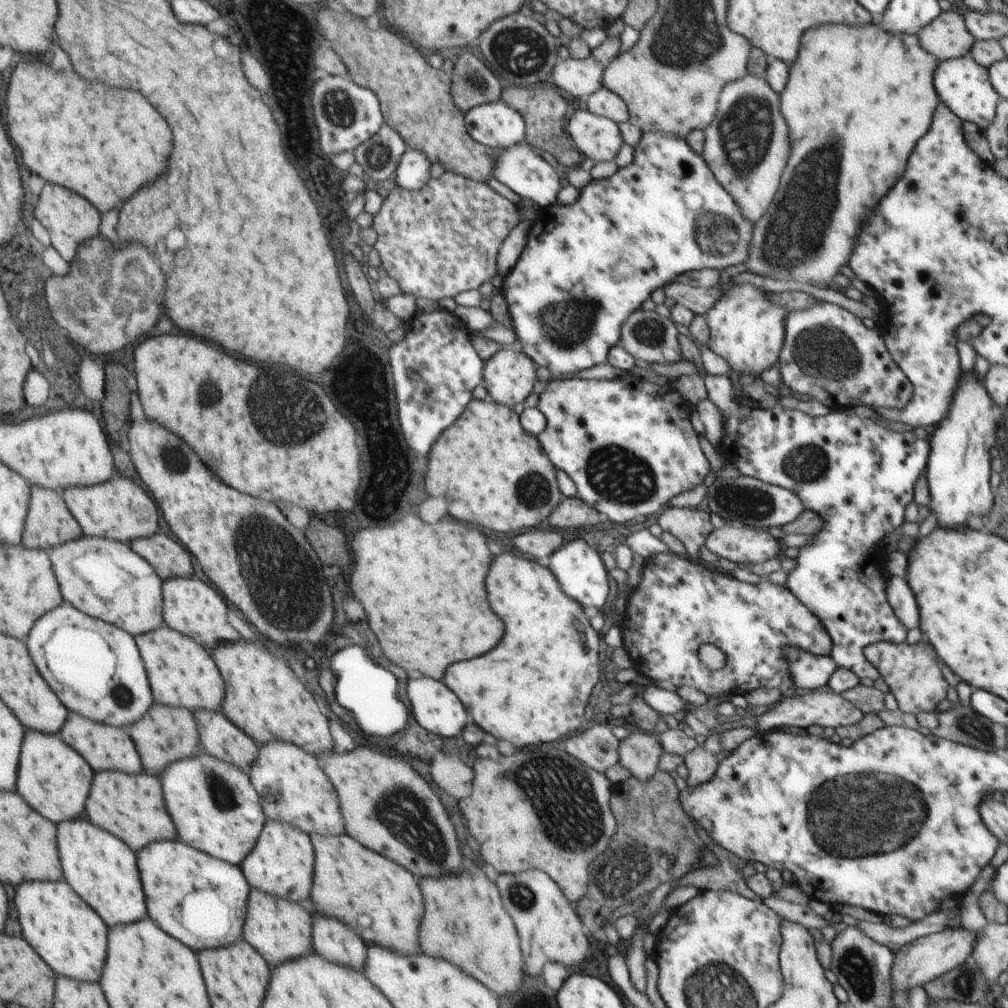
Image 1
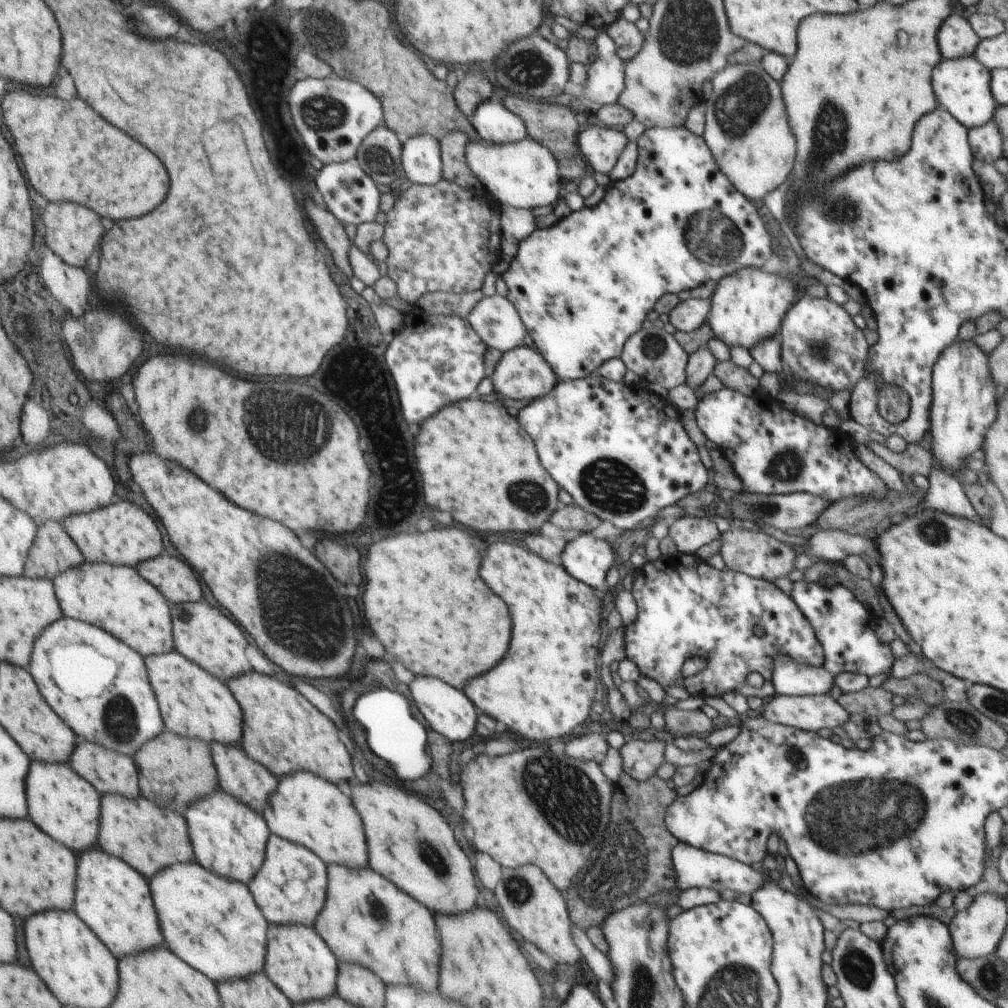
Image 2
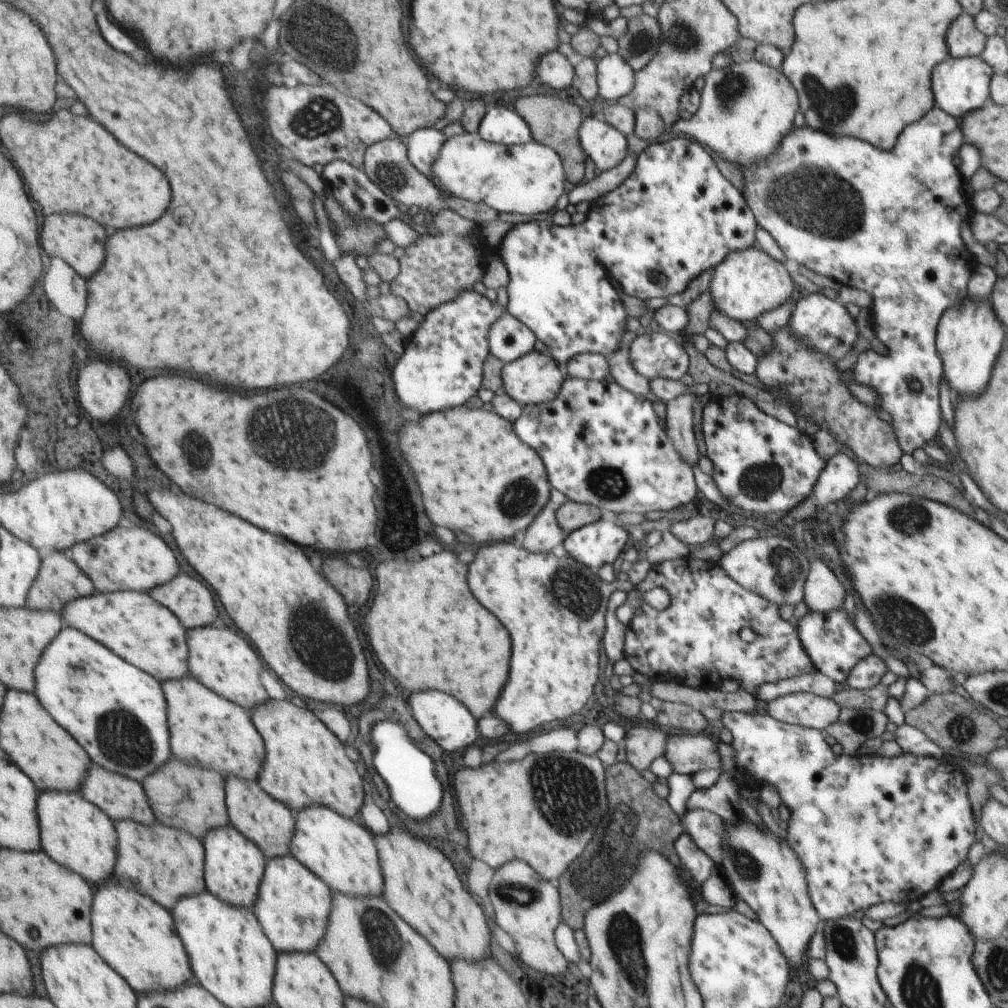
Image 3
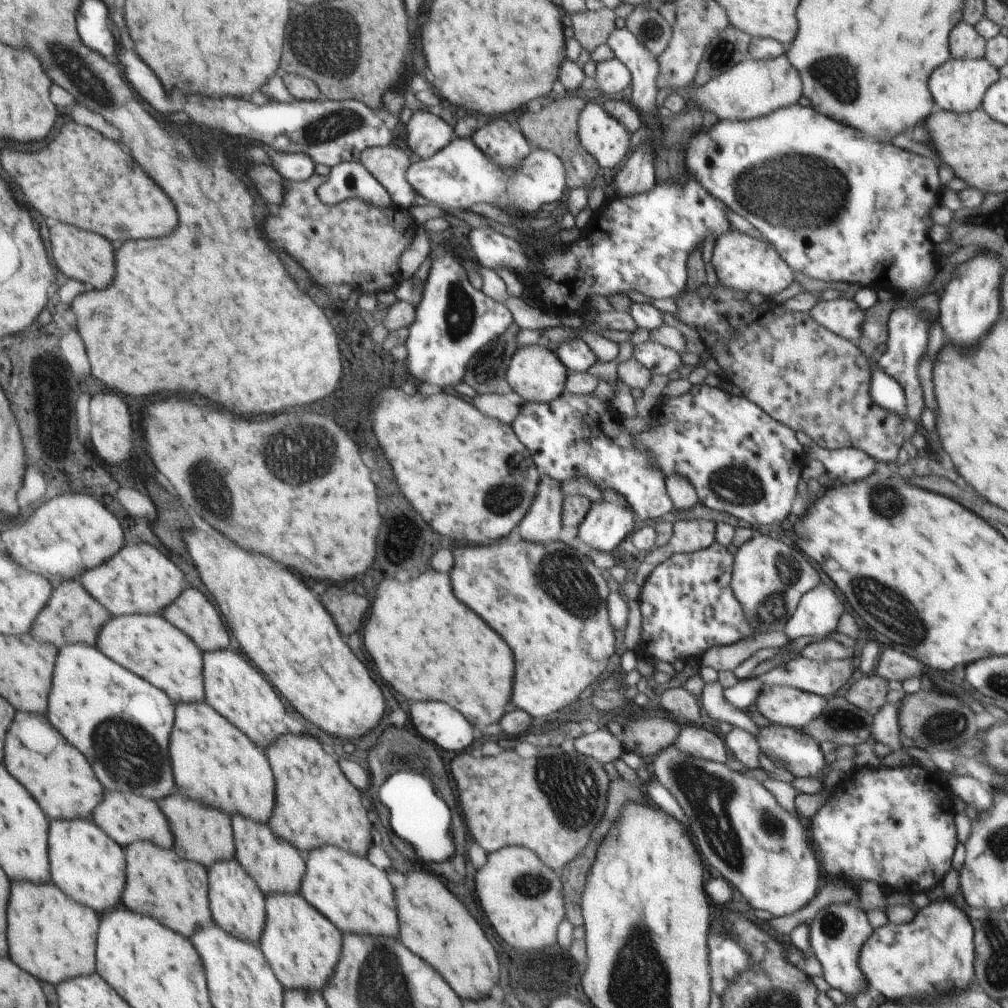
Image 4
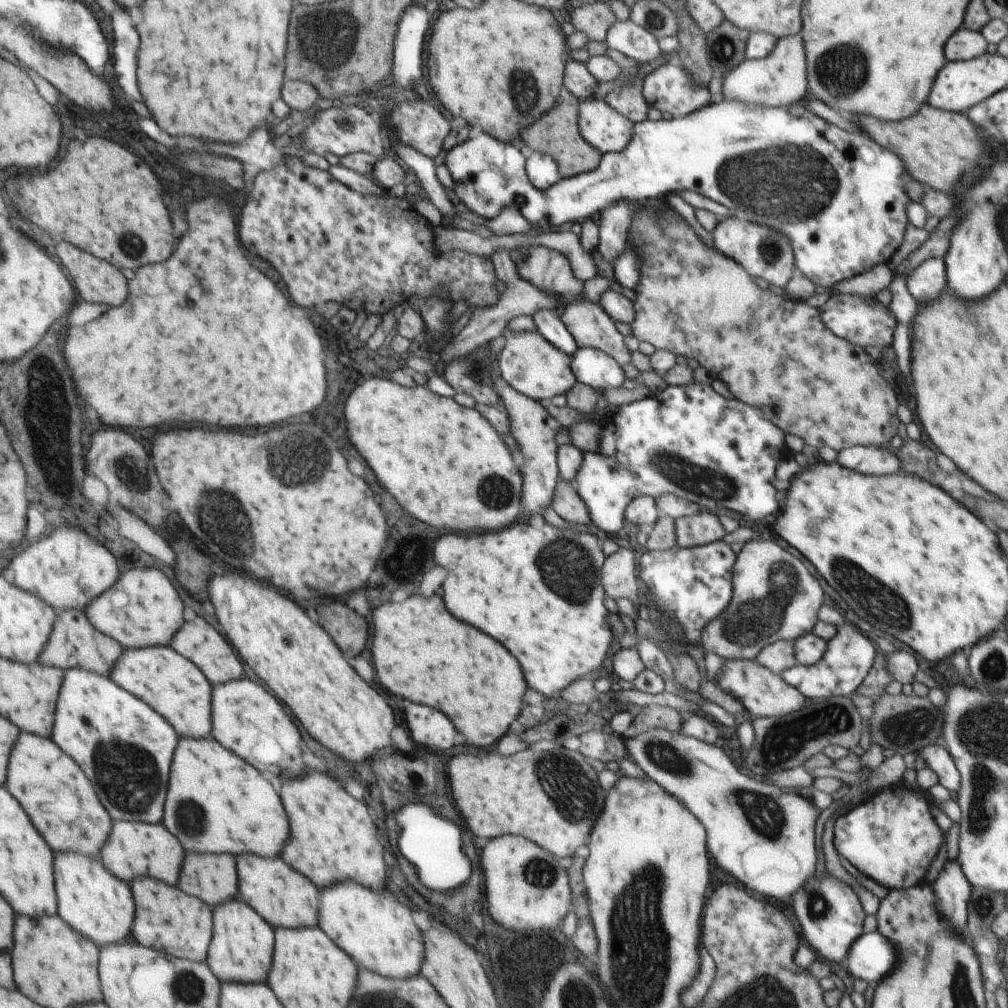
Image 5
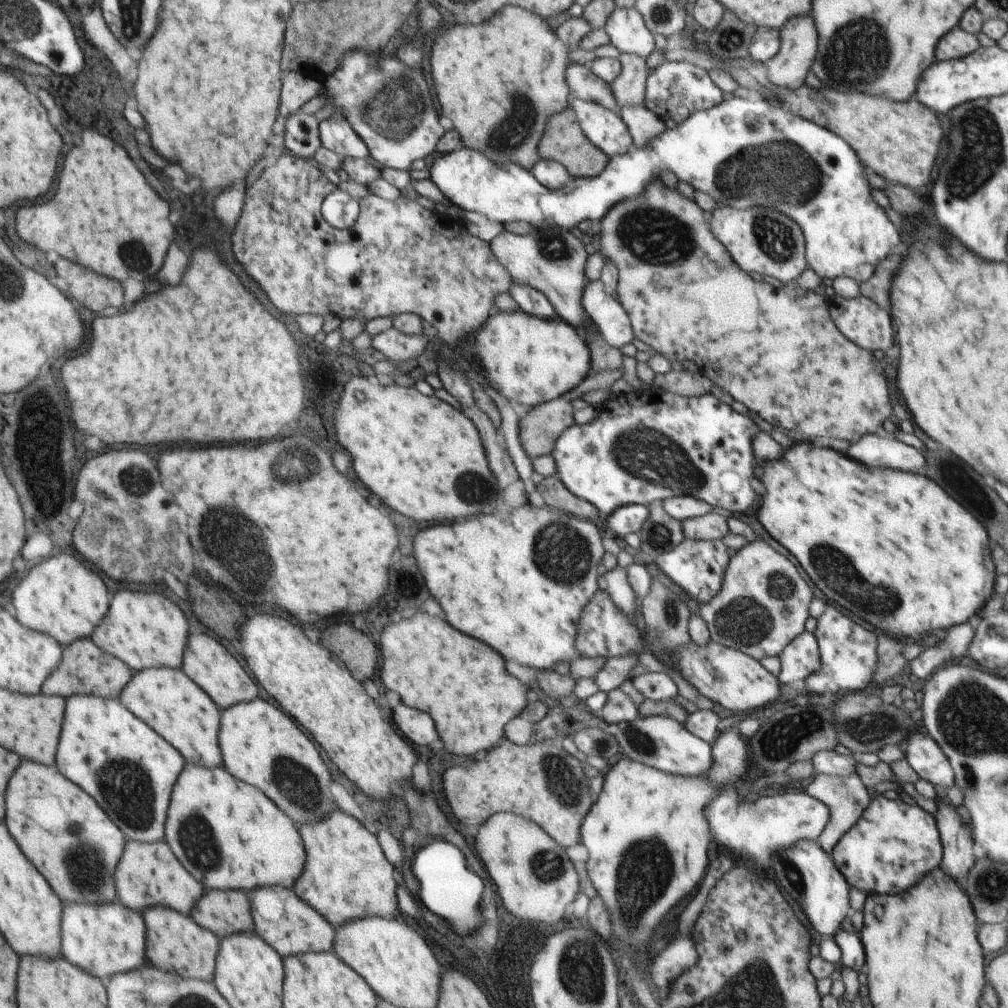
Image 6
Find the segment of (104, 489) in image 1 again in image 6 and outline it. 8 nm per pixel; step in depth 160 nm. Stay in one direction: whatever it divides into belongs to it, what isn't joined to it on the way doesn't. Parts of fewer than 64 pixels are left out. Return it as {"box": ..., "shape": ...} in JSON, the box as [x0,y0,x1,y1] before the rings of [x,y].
{"box":[91,591,190,672],"shape":[[[119,591],[113,596],[111,612],[100,622],[91,637],[104,653],[126,662],[132,672],[168,668],[182,670],[190,635],[188,620],[182,610],[160,592]]]}

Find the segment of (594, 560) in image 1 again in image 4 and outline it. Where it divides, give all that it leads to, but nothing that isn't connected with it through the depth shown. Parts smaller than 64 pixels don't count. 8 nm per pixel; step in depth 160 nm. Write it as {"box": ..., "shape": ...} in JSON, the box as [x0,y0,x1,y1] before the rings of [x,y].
{"box":[578,499,635,552],"shape":[[[602,499],[594,501],[579,524],[578,537],[589,548],[611,552],[634,530],[635,512]]]}

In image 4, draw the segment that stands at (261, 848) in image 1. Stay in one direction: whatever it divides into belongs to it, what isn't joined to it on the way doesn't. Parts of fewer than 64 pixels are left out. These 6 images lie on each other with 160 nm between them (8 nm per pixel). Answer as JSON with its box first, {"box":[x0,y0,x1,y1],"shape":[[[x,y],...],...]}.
{"box":[259,893,343,994],"shape":[[[273,893],[265,903],[266,920],[259,946],[282,988],[324,994],[323,988],[332,978],[341,955],[343,934],[300,893]]]}

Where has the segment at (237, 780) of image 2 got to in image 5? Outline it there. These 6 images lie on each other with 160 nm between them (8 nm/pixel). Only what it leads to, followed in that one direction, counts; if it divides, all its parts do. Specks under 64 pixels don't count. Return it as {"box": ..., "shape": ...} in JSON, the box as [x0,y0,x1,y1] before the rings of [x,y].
{"box":[236,856,320,929],"shape":[[[256,856],[236,857],[239,898],[253,908],[274,929],[319,927],[320,893],[311,880],[292,870],[280,858],[260,860]]]}

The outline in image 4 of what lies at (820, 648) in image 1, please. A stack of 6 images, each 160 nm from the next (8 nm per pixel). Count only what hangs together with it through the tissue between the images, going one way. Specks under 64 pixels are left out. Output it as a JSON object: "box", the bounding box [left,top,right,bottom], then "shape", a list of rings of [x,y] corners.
{"box":[635,540,754,668],"shape":[[[715,540],[708,548],[695,553],[673,553],[652,570],[645,586],[635,595],[642,616],[642,641],[635,649],[638,659],[651,661],[656,657],[681,668],[686,662],[700,660],[701,654],[708,648],[734,644],[754,635],[751,632],[754,626],[750,627],[747,623],[731,587],[734,559],[728,547]]]}

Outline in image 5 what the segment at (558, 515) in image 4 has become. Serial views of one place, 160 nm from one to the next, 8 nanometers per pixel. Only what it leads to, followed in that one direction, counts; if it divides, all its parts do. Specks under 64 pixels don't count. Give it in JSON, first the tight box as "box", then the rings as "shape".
{"box":[493,371,562,516],"shape":[[[499,371],[493,372],[493,389],[504,405],[508,414],[508,426],[512,438],[516,440],[518,450],[522,454],[522,462],[517,468],[522,478],[521,498],[525,500],[525,513],[522,516],[531,516],[537,512],[542,514],[546,506],[551,506],[554,489],[559,479],[557,469],[556,434],[562,427],[542,405],[540,401],[517,393],[502,377]]]}

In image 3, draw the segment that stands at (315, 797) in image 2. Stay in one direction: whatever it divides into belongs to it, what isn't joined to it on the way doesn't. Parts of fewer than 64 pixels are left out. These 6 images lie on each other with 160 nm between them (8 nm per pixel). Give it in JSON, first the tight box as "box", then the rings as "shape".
{"box":[291,805,384,899],"shape":[[[313,805],[295,812],[295,832],[291,840],[291,855],[314,876],[329,886],[332,894],[352,897],[376,896],[380,899],[384,885],[375,838],[364,829],[360,819],[344,818],[323,805]]]}

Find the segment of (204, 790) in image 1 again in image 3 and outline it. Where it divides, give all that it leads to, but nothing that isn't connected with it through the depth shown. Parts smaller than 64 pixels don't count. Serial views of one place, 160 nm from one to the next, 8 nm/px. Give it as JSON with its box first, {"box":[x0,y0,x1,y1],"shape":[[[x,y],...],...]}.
{"box":[202,824,266,910],"shape":[[[231,824],[206,833],[202,844],[205,850],[203,873],[207,891],[226,904],[253,910],[266,864],[260,849]]]}

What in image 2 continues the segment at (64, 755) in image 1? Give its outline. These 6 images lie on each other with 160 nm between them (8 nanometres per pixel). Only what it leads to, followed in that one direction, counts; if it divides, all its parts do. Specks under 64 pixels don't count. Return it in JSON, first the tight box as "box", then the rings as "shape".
{"box":[28,764,102,856],"shape":[[[32,764],[32,772],[28,772],[28,814],[30,820],[36,820],[48,836],[56,836],[60,844],[66,845],[77,856],[88,848],[98,848],[99,832],[102,827],[102,814],[100,814],[100,792],[79,774],[74,774],[68,766],[52,766],[52,764]]]}

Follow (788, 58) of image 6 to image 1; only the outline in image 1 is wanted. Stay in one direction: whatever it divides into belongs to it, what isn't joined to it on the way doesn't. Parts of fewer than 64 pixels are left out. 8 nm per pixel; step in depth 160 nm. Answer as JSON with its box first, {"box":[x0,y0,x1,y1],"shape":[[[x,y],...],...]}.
{"box":[702,73,790,224],"shape":[[[748,73],[741,79],[733,80],[724,86],[717,102],[715,118],[703,130],[705,141],[702,156],[714,173],[716,180],[733,196],[735,203],[741,208],[741,215],[750,219],[753,224],[768,210],[773,201],[782,172],[788,162],[790,140],[786,120],[780,112],[780,98],[768,81],[758,75]]]}

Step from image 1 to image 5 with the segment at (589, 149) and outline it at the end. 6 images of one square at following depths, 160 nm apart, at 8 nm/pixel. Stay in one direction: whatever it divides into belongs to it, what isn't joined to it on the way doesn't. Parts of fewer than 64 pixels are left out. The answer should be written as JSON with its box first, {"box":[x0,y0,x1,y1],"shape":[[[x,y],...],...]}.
{"box":[579,96,635,153],"shape":[[[604,96],[579,100],[579,129],[586,142],[604,153],[623,151],[635,123],[612,108]]]}

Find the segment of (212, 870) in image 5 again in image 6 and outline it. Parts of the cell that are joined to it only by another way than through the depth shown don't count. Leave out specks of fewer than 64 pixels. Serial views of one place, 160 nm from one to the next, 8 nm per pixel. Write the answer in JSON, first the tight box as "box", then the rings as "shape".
{"box":[190,890,254,939],"shape":[[[205,890],[203,898],[192,908],[190,916],[196,920],[196,924],[216,934],[218,939],[254,929],[250,900],[244,892]]]}

